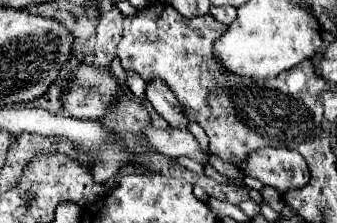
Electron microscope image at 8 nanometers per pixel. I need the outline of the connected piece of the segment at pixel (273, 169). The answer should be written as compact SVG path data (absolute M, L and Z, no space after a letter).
M259 148L249 154L249 160L239 166L245 176L253 176L263 184L275 188L279 194L301 188L309 182L309 168L305 158L287 148Z

